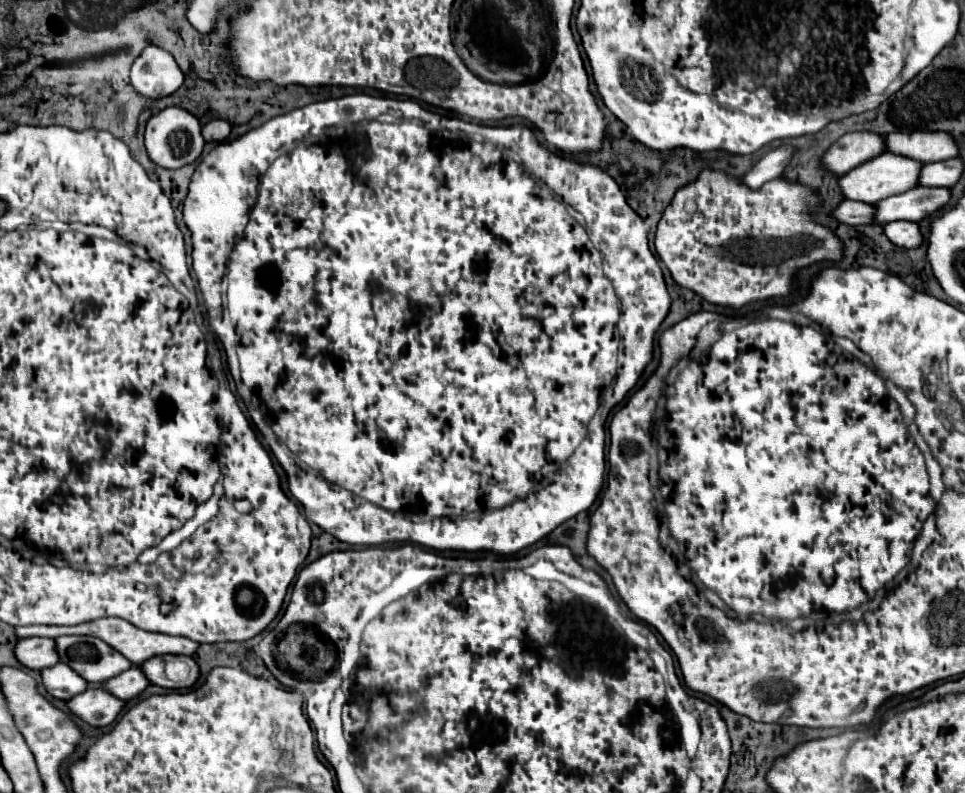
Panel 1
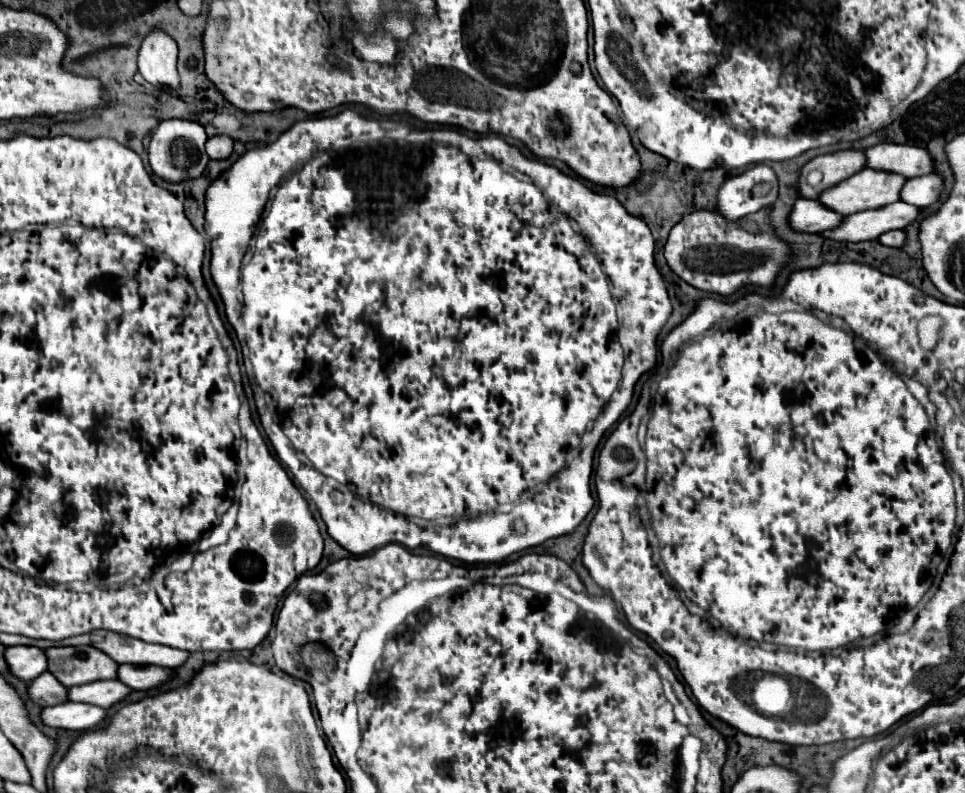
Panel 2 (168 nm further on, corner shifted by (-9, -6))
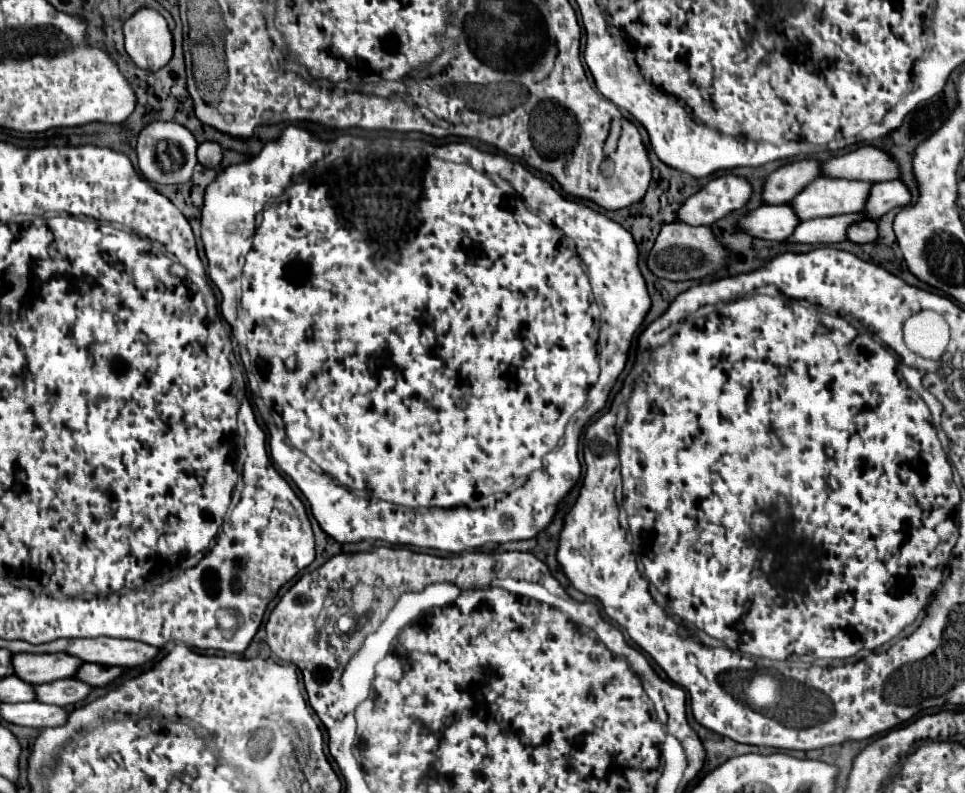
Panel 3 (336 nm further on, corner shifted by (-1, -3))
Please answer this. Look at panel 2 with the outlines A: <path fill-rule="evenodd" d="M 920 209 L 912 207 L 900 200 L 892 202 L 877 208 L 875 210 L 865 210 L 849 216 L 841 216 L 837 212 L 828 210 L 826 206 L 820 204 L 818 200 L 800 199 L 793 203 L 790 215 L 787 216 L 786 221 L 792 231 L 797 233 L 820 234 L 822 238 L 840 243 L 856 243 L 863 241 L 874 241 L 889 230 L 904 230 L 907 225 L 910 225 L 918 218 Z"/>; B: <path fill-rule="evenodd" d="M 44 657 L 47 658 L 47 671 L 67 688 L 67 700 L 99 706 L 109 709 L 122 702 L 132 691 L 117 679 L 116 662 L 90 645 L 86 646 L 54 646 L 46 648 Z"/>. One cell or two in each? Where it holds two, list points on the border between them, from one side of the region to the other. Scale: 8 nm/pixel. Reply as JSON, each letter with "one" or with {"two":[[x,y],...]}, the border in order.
{"A":{"two":[[844,217],[834,227],[819,233]]},"B":{"two":[[116,679],[97,679],[87,683],[72,685],[67,689]]}}

